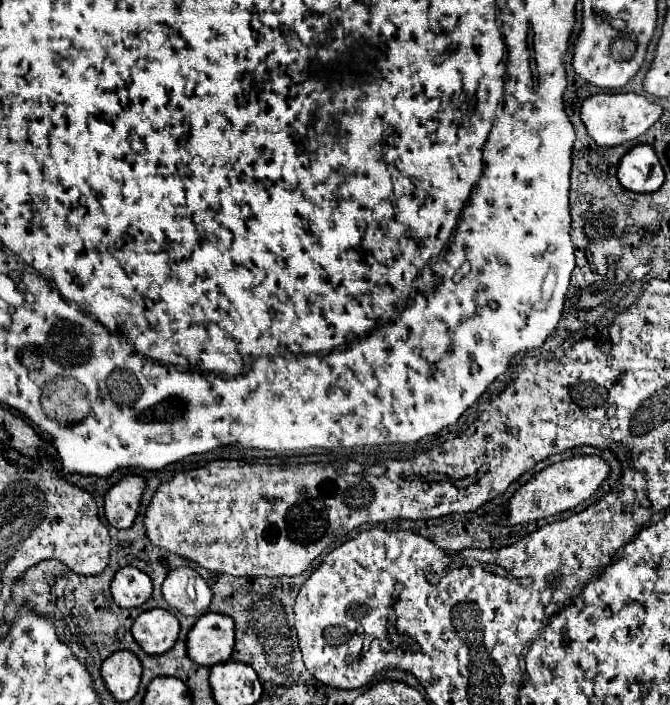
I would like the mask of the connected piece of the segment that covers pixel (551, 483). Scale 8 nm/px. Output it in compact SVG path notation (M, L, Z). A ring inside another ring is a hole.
M596 454L576 456L576 458L556 462L552 466L546 466L532 480L520 486L516 494L510 498L506 524L522 524L528 520L540 520L546 516L560 514L564 510L572 510L580 502L588 500L604 484L604 480L608 480L608 476L610 476L610 464Z

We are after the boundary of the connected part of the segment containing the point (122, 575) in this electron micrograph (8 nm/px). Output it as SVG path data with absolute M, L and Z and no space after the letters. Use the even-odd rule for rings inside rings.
M126 566L116 572L112 582L112 598L122 608L142 606L152 596L152 578L134 568Z

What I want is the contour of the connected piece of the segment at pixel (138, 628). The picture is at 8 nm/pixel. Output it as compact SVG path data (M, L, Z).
M154 608L142 612L136 618L132 634L146 654L156 656L168 652L176 644L180 634L180 622L168 610Z

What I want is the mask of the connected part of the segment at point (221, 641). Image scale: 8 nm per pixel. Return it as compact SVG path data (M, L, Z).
M206 612L188 632L190 658L200 666L228 662L234 650L234 620L226 614Z

